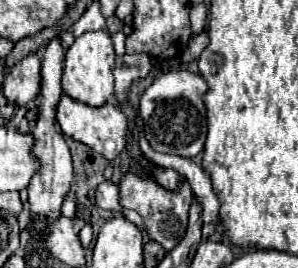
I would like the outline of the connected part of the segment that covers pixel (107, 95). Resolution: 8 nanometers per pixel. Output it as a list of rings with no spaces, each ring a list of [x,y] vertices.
[[[106,30],[100,32],[86,32],[74,40],[74,44],[68,48],[64,58],[64,76],[62,76],[62,88],[64,94],[72,100],[78,100],[82,104],[88,104],[92,108],[100,108],[114,96],[114,48],[110,34]]]

